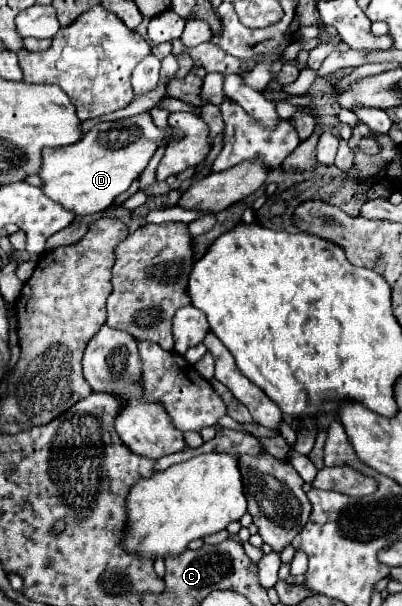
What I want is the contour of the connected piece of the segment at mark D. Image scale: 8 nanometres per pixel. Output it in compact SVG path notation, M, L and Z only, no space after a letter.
M149 113L99 123L73 145L43 149L43 163L39 169L39 177L43 181L41 191L51 201L59 203L67 211L75 211L75 215L81 217L105 211L109 205L113 205L115 197L125 193L139 177L157 147L163 141L171 141L175 137L177 135L171 129L167 133L159 131L153 125Z

